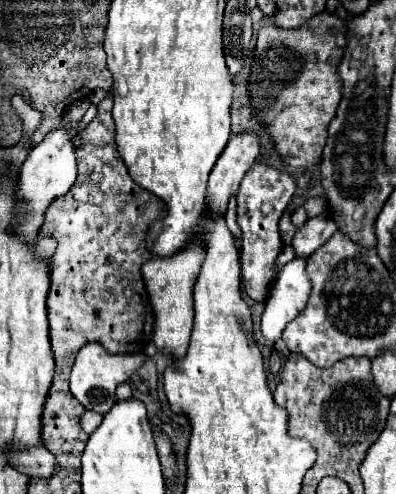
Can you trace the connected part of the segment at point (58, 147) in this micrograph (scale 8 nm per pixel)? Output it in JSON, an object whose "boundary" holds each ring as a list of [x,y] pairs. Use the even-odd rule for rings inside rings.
{"boundary":[[[78,100],[70,106],[70,110],[64,114],[62,124],[58,128],[54,128],[52,132],[48,132],[44,136],[42,142],[38,142],[28,158],[24,160],[24,164],[20,166],[20,184],[18,184],[18,196],[24,200],[24,208],[20,212],[18,224],[16,224],[16,232],[28,240],[34,242],[36,234],[40,232],[40,224],[44,220],[44,212],[50,204],[50,200],[62,196],[68,192],[68,188],[76,182],[76,144],[74,144],[74,136],[72,128],[78,128],[80,120],[84,118],[86,110],[90,107],[90,100]]]}

